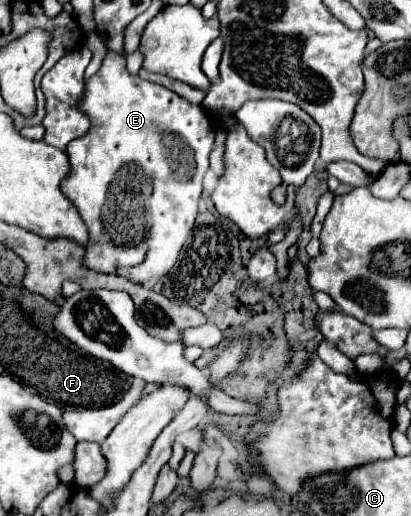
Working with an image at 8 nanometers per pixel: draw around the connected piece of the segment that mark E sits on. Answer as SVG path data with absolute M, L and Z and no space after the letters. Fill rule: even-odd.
M106 50L102 68L86 82L86 92L78 108L88 116L92 128L66 148L70 172L62 180L62 192L78 208L78 214L88 226L90 240L86 244L84 266L102 274L124 276L136 284L154 284L176 264L194 228L202 178L208 170L208 156L214 144L214 128L202 106L186 102L160 84L128 74L126 56L114 50ZM148 252L152 256L164 252L166 262L144 262Z

